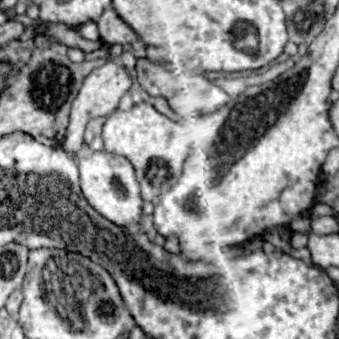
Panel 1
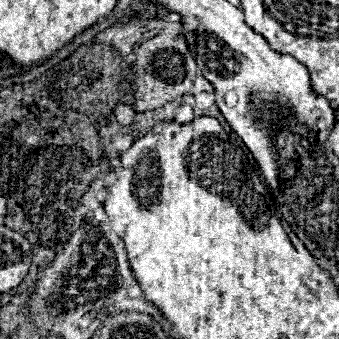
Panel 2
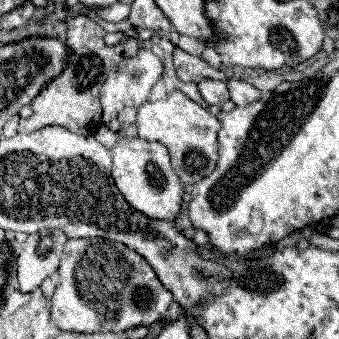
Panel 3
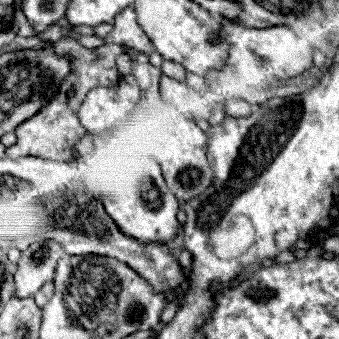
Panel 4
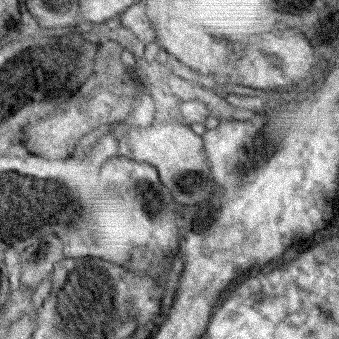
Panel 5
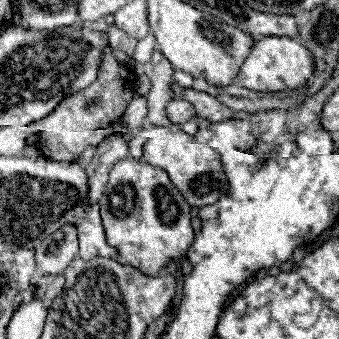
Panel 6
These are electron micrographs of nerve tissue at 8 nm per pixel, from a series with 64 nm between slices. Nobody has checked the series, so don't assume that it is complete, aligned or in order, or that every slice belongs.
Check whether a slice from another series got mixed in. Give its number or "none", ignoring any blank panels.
2

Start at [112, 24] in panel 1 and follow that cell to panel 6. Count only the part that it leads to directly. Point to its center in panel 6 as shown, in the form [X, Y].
[132, 18]

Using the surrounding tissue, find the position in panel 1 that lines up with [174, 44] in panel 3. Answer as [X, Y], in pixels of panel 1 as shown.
[143, 58]

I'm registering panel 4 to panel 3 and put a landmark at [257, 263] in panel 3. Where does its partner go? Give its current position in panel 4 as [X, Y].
[249, 277]

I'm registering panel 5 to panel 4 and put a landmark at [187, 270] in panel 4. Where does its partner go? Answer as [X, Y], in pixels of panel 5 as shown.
[182, 273]

